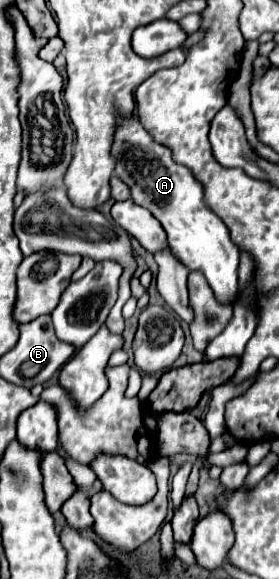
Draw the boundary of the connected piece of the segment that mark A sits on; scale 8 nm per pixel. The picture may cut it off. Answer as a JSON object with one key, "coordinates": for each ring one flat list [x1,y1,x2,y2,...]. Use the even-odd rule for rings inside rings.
{"coordinates":[[135,115,119,123,113,155,117,159,115,175,129,185,131,199,141,207,147,207,153,217,161,221,163,229,167,231,167,241,173,255,189,269,189,273,203,273,219,303,233,305,239,295,239,249,233,245,225,223,205,205,203,185,185,165,179,165,171,159,171,151,167,147,153,141]]}

